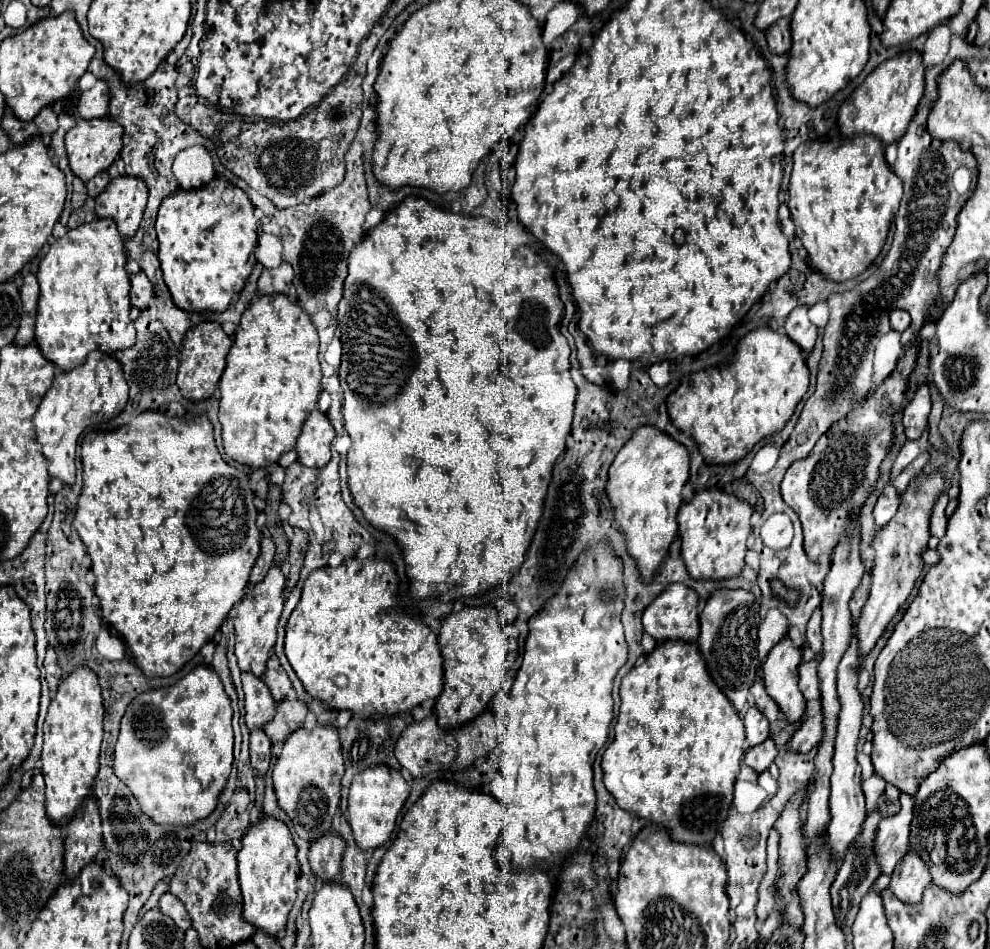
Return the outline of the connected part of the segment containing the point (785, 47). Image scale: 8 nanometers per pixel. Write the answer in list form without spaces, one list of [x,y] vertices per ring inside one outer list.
[[[789,18],[777,20],[773,26],[765,30],[767,34],[767,44],[773,54],[787,54],[791,48],[791,28],[789,28]]]

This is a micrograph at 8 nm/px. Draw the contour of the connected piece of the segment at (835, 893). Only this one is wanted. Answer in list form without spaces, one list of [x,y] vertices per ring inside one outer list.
[[[881,796],[879,800],[879,812],[873,812],[873,814],[867,814],[867,820],[865,820],[865,826],[863,826],[863,832],[861,836],[857,838],[857,842],[853,842],[853,846],[849,848],[843,864],[841,864],[841,870],[837,872],[835,876],[835,882],[831,886],[831,900],[833,900],[833,914],[835,914],[835,920],[837,920],[837,926],[847,930],[855,916],[857,916],[857,910],[859,910],[859,904],[863,900],[863,896],[869,892],[871,884],[877,880],[877,862],[873,860],[873,830],[877,830],[877,822],[885,816],[885,814],[895,814],[899,810],[899,806],[887,806],[885,804],[885,796]]]

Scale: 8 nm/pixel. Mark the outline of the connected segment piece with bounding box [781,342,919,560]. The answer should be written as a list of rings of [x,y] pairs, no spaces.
[[[911,342],[895,370],[875,388],[875,392],[859,398],[849,414],[831,426],[815,444],[811,454],[793,462],[781,482],[783,500],[795,510],[803,524],[805,552],[809,560],[821,554],[833,554],[837,544],[847,536],[849,526],[859,518],[865,500],[875,490],[879,466],[893,446],[893,414],[907,406],[907,378],[915,368],[919,342]]]

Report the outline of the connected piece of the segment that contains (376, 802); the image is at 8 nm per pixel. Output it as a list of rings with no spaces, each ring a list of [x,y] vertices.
[[[385,764],[365,768],[353,778],[353,784],[349,790],[349,816],[347,818],[353,828],[355,840],[363,850],[377,848],[389,840],[395,828],[395,820],[405,800],[409,798],[409,792],[411,792],[411,784],[403,778],[403,774]]]

